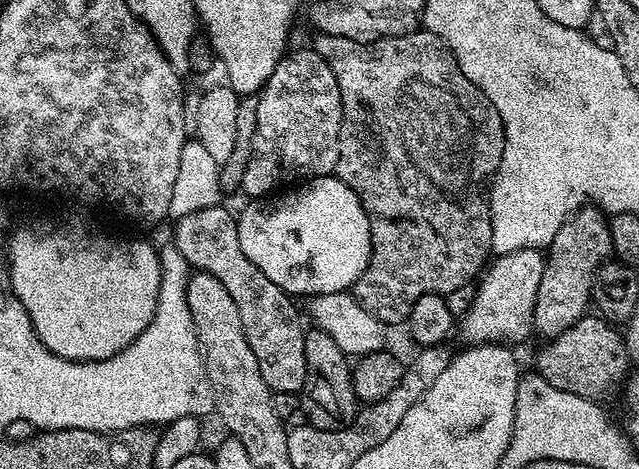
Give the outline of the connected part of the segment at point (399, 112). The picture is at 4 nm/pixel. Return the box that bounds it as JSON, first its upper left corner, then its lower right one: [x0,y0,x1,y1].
[315,29,505,324]

